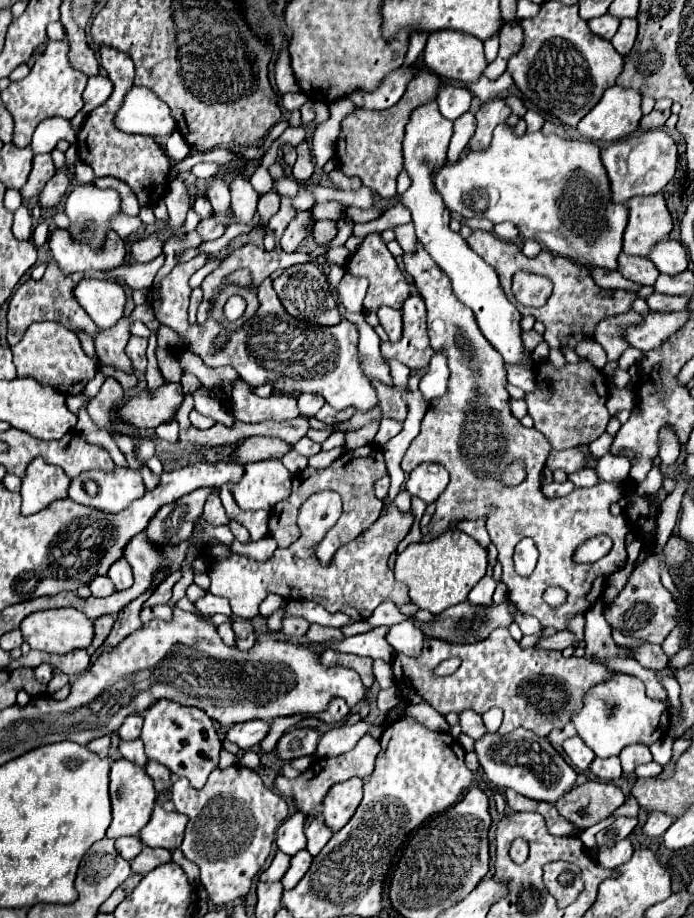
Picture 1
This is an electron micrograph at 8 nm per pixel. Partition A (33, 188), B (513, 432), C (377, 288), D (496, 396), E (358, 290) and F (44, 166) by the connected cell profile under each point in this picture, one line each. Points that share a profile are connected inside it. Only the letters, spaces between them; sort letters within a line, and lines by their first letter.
A F
B D
C
E

